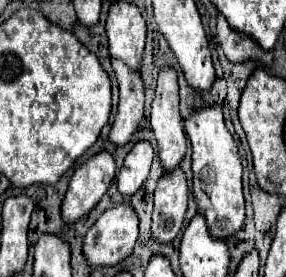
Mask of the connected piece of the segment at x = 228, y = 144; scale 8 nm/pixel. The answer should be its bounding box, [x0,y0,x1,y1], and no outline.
[186,106,244,240]

